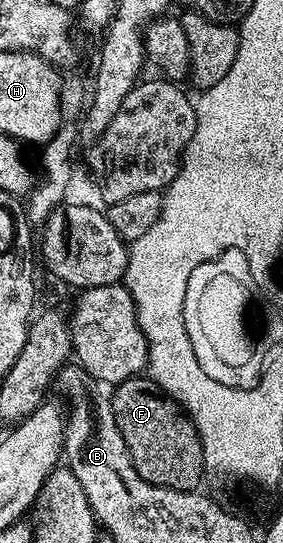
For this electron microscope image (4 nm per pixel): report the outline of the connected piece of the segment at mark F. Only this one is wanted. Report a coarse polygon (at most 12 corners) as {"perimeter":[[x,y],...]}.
{"perimeter":[[147,375],[110,392],[130,462],[159,488],[195,492],[200,431]]}

